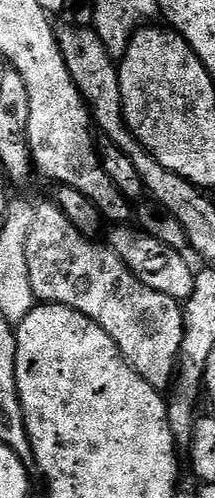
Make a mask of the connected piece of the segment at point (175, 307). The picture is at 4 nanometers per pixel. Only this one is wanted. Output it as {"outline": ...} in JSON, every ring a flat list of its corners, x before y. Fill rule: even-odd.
{"outline":[[36,203,29,238,25,241,25,262,29,262,29,282,35,299,45,304,64,304,97,322,97,326,101,326,101,330,113,338,130,368,138,370,155,388,166,389,177,371,183,337,183,309,180,301,143,285,122,261,112,258,111,248,95,243,99,242,92,242,80,234,55,203]]}

